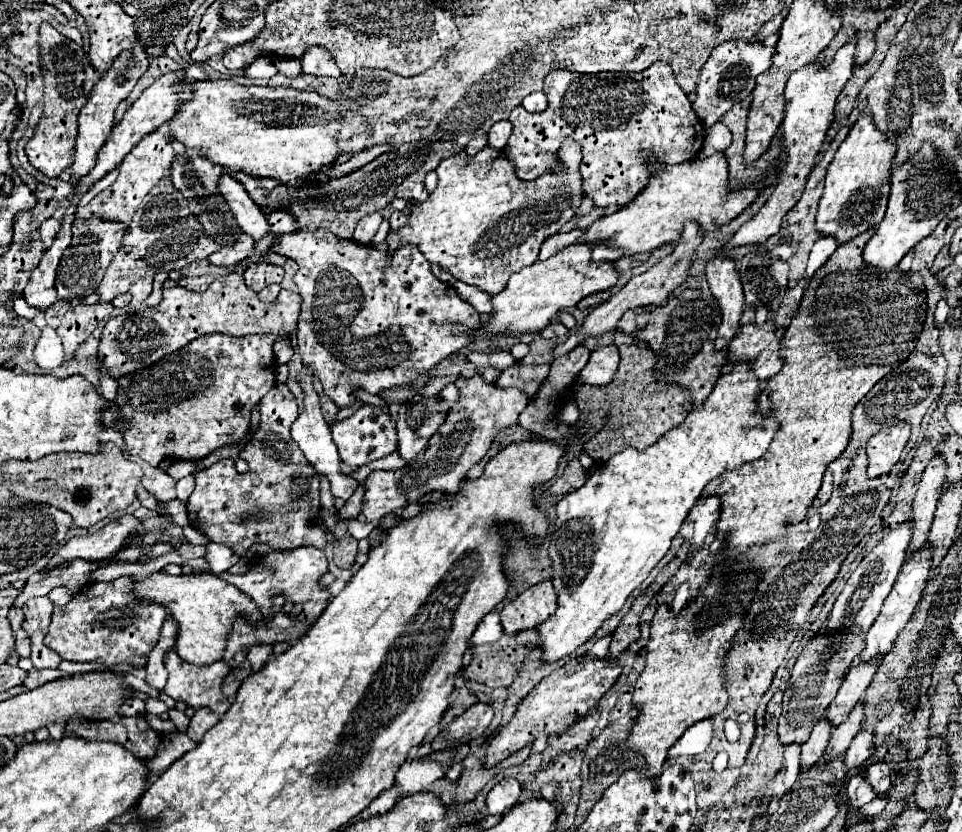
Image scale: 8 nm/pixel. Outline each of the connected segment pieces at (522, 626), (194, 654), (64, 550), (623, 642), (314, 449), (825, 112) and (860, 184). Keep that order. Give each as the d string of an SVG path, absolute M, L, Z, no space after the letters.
M542 581L524 593L518 595L516 601L510 601L502 611L502 627L504 633L516 635L526 629L534 629L544 623L558 607L558 595L552 587L552 581Z
M164 571L154 573L142 581L136 581L138 597L156 601L164 605L170 615L180 623L180 635L176 641L176 653L198 667L206 667L214 661L220 661L226 651L228 635L232 633L232 625L238 617L246 615L246 621L256 625L262 615L254 601L246 597L242 591L234 589L234 585L222 581L214 573L200 573L200 575L166 575Z
M122 515L114 521L110 521L106 527L96 531L94 535L84 537L72 537L68 543L64 543L58 553L48 561L48 565L42 569L42 573L72 561L72 559L84 559L84 561L102 561L110 559L118 547L122 547L130 535L138 533L142 523L134 515Z
M652 593L638 595L634 599L630 611L626 613L626 617L620 621L620 625L612 633L612 643L610 643L612 659L616 659L620 653L624 653L628 649L628 645L640 637L640 615L642 615L644 607L650 603L650 599L652 599Z
M302 367L302 371L296 375L298 379L298 385L302 387L302 393L304 393L304 409L300 411L298 419L294 421L292 425L292 439L298 443L298 447L304 451L306 459L310 461L310 465L320 473L320 475L326 475L330 479L330 485L332 485L332 495L334 497L340 497L344 501L350 499L350 495L354 493L354 487L358 485L350 475L344 475L340 473L340 455L338 455L338 449L332 441L332 435L330 435L330 427L328 423L324 421L324 415L322 415L322 409L320 409L320 399L318 399L318 393L314 391L312 387L312 379L314 379L314 369L310 367Z
M852 37L842 49L838 49L834 55L834 61L830 65L822 65L822 63L814 61L814 63L808 63L790 75L788 85L786 85L786 113L784 113L784 121L780 125L784 165L782 165L782 171L778 175L774 193L772 193L770 201L760 209L760 213L756 217L752 217L750 221L746 221L738 229L738 233L728 241L726 249L762 243L768 237L776 235L780 229L782 217L788 213L788 209L792 209L800 201L802 191L804 191L806 181L808 181L808 175L812 173L812 169L816 165L816 155L820 153L820 149L826 141L826 131L830 129L830 125L834 121L836 99L842 93L848 79L852 77L856 41L858 39Z
M860 115L828 167L826 187L816 215L816 229L822 235L832 235L840 243L846 243L856 235L876 227L886 213L894 157L896 145L888 143L886 135L876 129L870 115Z

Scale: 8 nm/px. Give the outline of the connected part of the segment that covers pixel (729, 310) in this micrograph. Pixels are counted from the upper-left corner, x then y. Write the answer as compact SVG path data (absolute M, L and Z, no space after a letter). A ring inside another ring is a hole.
M716 257L706 265L706 279L710 291L722 307L722 325L718 329L716 349L724 349L734 339L740 327L740 315L744 311L744 293L736 263L726 257Z

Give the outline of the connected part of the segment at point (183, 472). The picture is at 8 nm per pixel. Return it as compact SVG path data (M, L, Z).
M177 460L166 471L175 481L191 474L195 470L192 461Z

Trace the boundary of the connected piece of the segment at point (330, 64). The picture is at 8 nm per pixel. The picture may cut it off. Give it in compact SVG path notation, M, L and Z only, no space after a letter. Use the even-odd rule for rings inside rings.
M310 47L302 57L302 69L308 75L324 75L324 77L340 77L340 69L336 67L334 57L326 47Z

